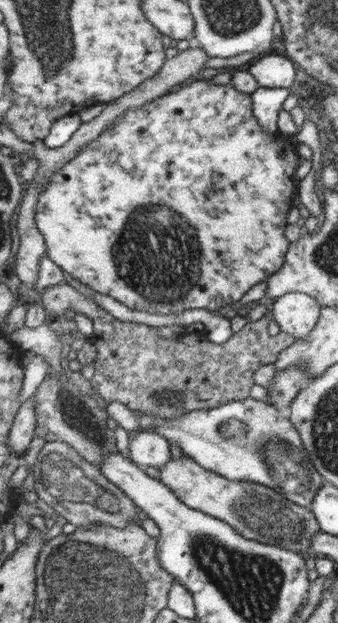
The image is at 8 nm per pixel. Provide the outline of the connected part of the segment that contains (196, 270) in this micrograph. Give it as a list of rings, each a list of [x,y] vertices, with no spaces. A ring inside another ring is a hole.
[[[196,80],[176,92],[164,93],[114,119],[114,123],[110,123],[98,139],[80,149],[74,159],[52,173],[48,184],[39,190],[34,218],[45,241],[45,256],[78,282],[98,294],[105,294],[121,302],[126,308],[156,314],[175,314],[192,308],[205,308],[208,311],[227,309],[236,304],[254,284],[262,282],[284,264],[288,242],[282,236],[282,230],[286,226],[286,212],[292,206],[290,198],[294,196],[294,190],[298,186],[294,184],[294,169],[297,164],[298,160],[288,159],[288,156],[284,160],[284,138],[281,135],[270,138],[262,132],[262,126],[253,116],[250,94],[240,93],[230,84],[216,86],[212,84],[212,80]],[[192,230],[200,234],[196,236],[198,248],[202,252],[200,262],[199,252],[190,252],[190,236],[194,236]]]

